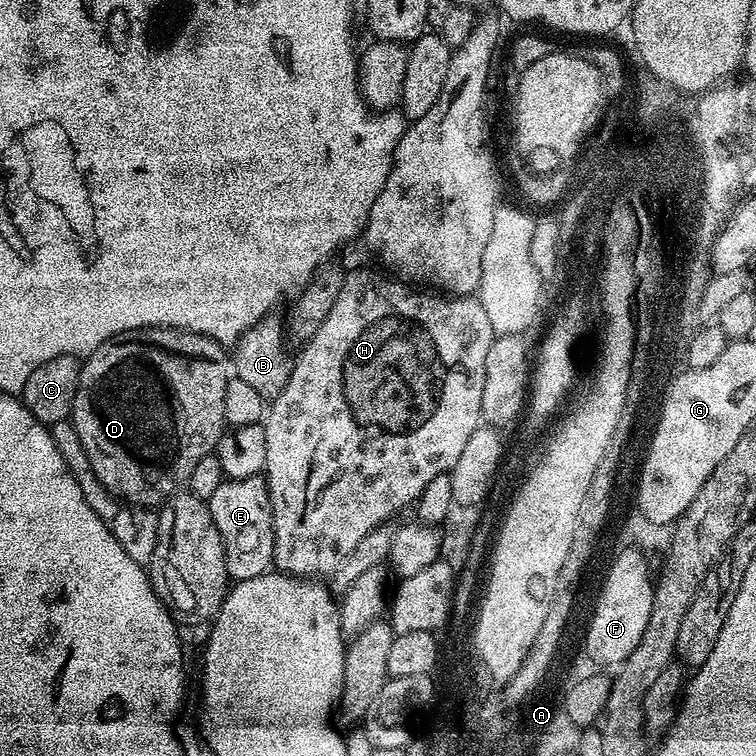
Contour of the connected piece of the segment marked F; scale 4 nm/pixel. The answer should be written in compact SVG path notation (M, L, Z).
M624 552L612 568L588 638L588 650L602 668L622 664L623 657L640 644L653 609L653 590L654 584L646 584L642 558L636 552Z

